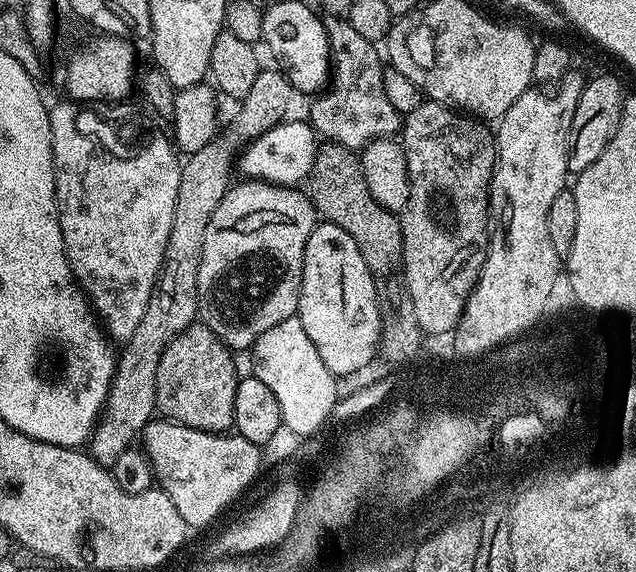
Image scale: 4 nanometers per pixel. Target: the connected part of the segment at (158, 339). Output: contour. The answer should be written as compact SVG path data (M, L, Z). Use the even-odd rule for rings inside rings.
M261 69L253 87L239 101L239 108L225 130L223 127L222 133L183 161L178 180L178 200L174 200L174 224L170 224L170 240L166 244L160 274L156 277L156 287L150 296L150 304L146 304L146 316L142 316L138 328L134 328L134 336L123 343L121 350L124 351L119 351L108 404L96 429L92 431L90 453L100 465L112 467L118 456L122 456L122 452L135 443L132 442L135 438L137 441L144 425L153 421L157 413L158 360L162 360L162 352L170 340L174 340L174 336L193 325L198 318L196 281L206 224L210 224L214 208L222 204L222 196L226 196L233 181L231 170L234 170L237 154L245 144L264 135L285 119L291 96L294 96L292 84L282 70Z

